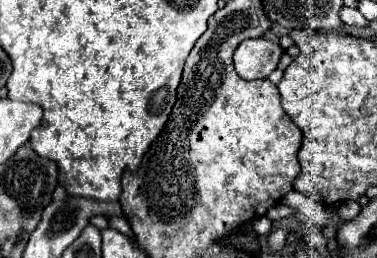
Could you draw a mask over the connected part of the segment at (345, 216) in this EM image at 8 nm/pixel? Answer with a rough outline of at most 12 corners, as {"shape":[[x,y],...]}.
{"shape":[[349,200],[337,209],[342,221],[350,221],[361,211],[357,201]]}

